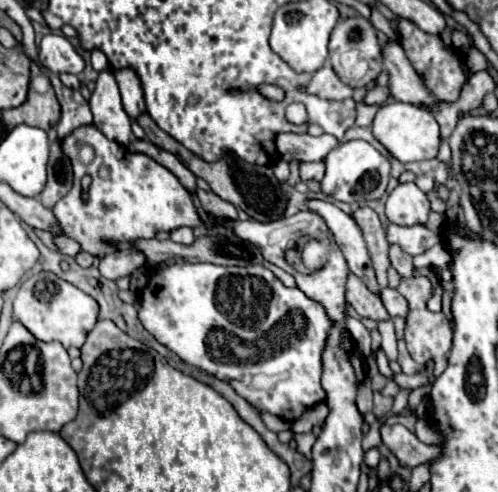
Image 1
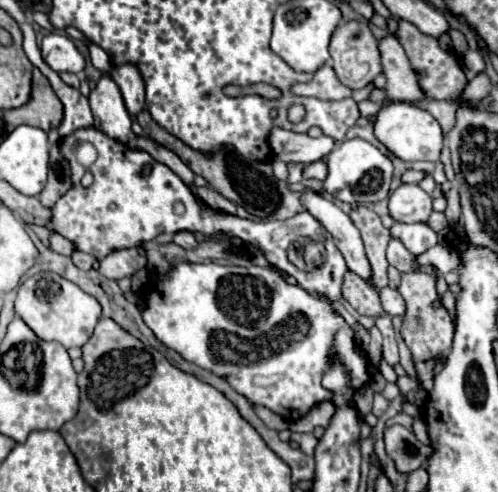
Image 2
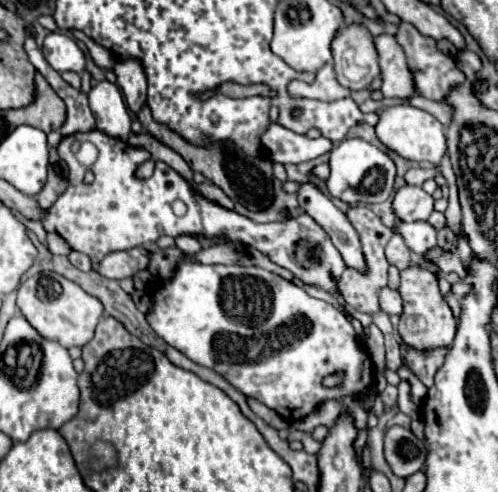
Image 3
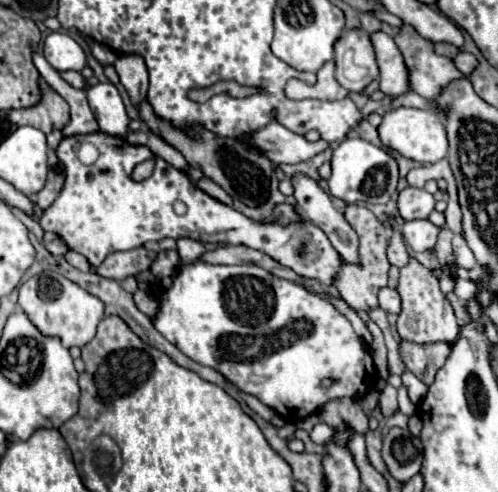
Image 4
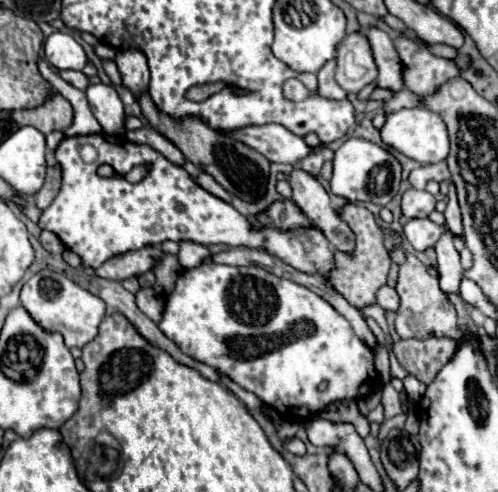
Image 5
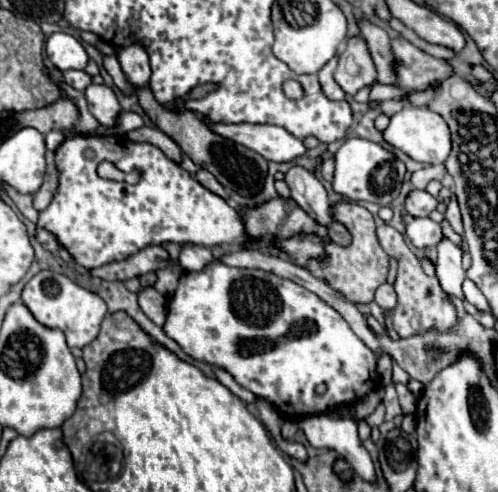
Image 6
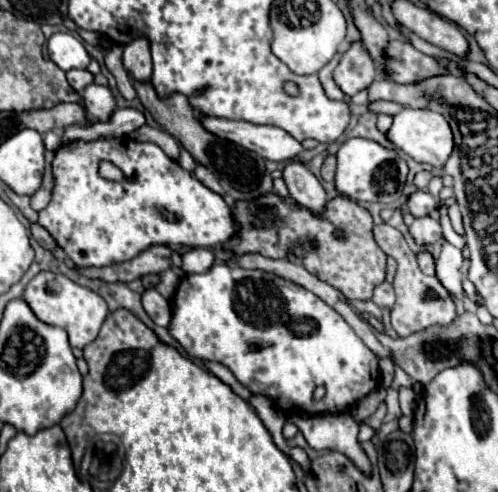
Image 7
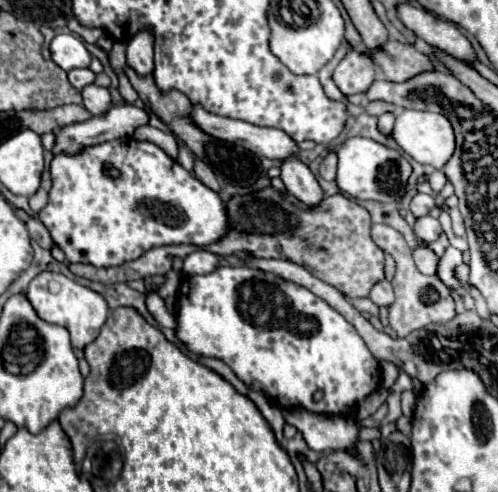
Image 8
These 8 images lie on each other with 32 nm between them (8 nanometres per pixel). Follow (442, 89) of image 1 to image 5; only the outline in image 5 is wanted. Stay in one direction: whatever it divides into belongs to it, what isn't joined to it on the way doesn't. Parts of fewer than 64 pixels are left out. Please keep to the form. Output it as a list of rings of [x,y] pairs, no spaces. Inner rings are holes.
[[[404,36],[396,38],[394,46],[400,62],[404,64],[404,88],[412,90],[414,94],[432,94],[436,92],[436,88],[440,88],[440,84],[458,76],[458,68],[452,60],[436,58],[424,46],[418,46]]]

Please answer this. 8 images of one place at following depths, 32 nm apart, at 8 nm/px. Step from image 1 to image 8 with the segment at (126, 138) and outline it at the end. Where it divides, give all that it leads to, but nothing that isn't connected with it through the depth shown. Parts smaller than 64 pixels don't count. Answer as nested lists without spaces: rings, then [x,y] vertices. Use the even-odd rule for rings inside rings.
[[[90,84],[82,90],[82,104],[84,108],[92,114],[92,116],[98,116],[100,112],[106,112],[110,106],[112,106],[112,98],[110,98],[110,92],[106,88],[100,88],[96,84]]]

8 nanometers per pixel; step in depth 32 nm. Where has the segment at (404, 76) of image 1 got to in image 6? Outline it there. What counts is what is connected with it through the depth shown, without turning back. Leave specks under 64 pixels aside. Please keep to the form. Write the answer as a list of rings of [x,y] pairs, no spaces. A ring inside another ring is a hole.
[[[358,16],[358,26],[362,32],[362,38],[368,44],[368,50],[372,54],[372,60],[378,70],[378,78],[382,84],[396,84],[394,68],[392,68],[392,52],[390,52],[390,38],[384,28],[374,24],[372,20],[364,20]]]

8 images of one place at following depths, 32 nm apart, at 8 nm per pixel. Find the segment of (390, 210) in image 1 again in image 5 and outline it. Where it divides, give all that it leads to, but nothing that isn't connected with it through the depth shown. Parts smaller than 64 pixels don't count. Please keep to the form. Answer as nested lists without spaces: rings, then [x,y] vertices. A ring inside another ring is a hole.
[[[410,188],[402,196],[402,212],[408,218],[426,218],[436,208],[436,198],[426,190]]]

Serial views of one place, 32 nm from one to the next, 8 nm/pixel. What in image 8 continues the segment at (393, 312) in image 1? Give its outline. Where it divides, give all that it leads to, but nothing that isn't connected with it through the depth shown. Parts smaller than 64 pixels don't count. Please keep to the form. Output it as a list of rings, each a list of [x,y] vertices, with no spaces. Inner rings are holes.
[[[388,280],[376,282],[376,284],[372,286],[372,290],[370,290],[370,300],[372,300],[374,304],[378,304],[378,306],[388,306],[388,304],[392,304],[394,292],[392,292],[390,282],[388,282]]]

